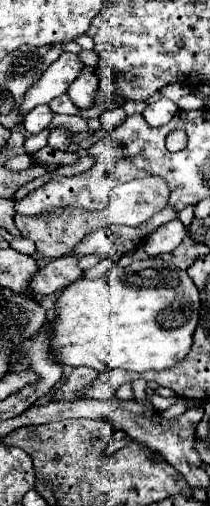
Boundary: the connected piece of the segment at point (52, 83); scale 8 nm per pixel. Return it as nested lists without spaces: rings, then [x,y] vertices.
[[[63,53],[57,61],[53,61],[47,71],[43,71],[43,75],[37,79],[37,83],[27,89],[27,95],[23,97],[23,103],[19,107],[19,123],[23,123],[23,117],[37,105],[45,105],[51,99],[63,95],[69,85],[77,79],[77,75],[81,73],[83,63],[79,61],[77,55],[73,53]]]

